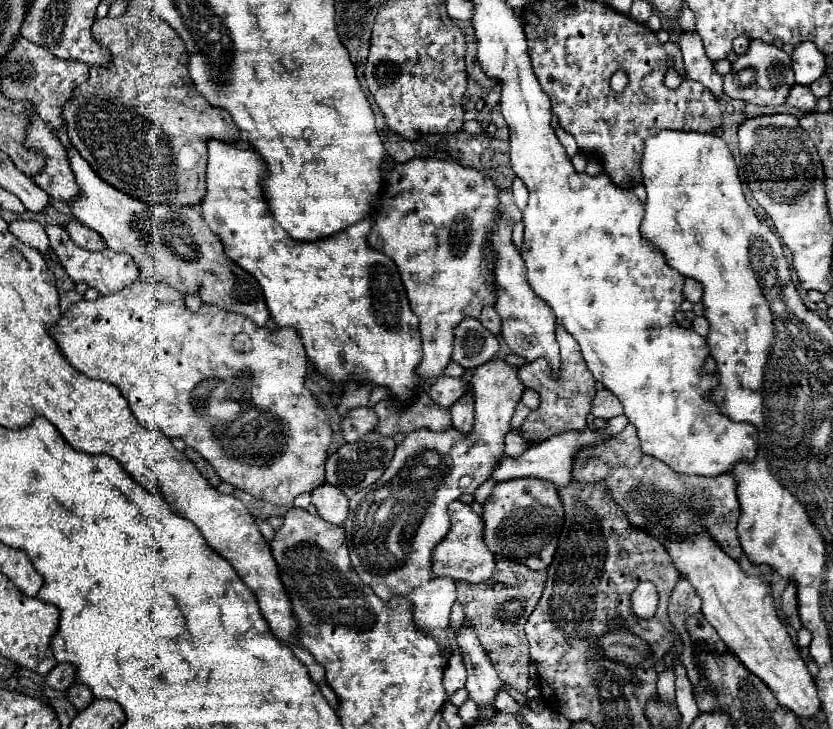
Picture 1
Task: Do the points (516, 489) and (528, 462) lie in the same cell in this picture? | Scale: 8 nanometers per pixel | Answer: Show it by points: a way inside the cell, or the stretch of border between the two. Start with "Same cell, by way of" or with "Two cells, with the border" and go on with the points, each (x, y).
Two cells, with the border (497, 483), (522, 478), (541, 478), (542, 480), (549, 480), (551, 483), (554, 483), (559, 489)

